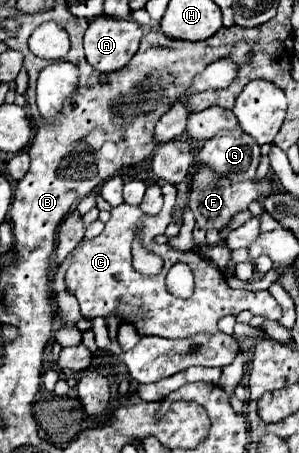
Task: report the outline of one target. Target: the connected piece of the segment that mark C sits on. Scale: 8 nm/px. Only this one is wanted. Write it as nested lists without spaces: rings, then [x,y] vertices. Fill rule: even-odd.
[[[163,186],[165,204],[159,214],[147,216],[139,210],[139,206],[131,206],[127,202],[111,208],[111,218],[105,224],[105,230],[83,244],[83,248],[75,254],[73,264],[67,268],[65,286],[79,300],[83,318],[107,316],[111,312],[121,318],[129,318],[129,322],[137,324],[139,334],[153,334],[161,338],[189,338],[195,334],[217,334],[217,322],[225,314],[239,314],[241,310],[251,310],[255,316],[265,316],[267,320],[281,318],[281,306],[271,296],[269,290],[233,290],[227,286],[225,276],[219,270],[213,270],[199,254],[195,252],[175,252],[167,244],[153,244],[155,236],[165,232],[165,226],[171,220],[171,208],[175,204],[175,186]],[[131,230],[133,236],[143,240],[143,246],[163,258],[163,270],[157,276],[139,274],[131,266]],[[121,246],[121,248],[119,248]],[[175,262],[185,262],[193,270],[195,276],[195,292],[189,300],[175,298],[165,288],[165,274]],[[125,302],[125,304],[121,304]]]

